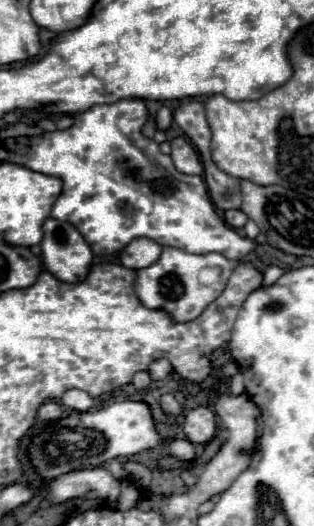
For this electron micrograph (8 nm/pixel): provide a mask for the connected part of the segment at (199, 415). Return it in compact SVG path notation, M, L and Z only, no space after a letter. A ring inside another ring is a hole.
M196 408L186 412L184 420L184 432L186 438L192 444L206 444L214 438L216 434L216 416L208 408Z

